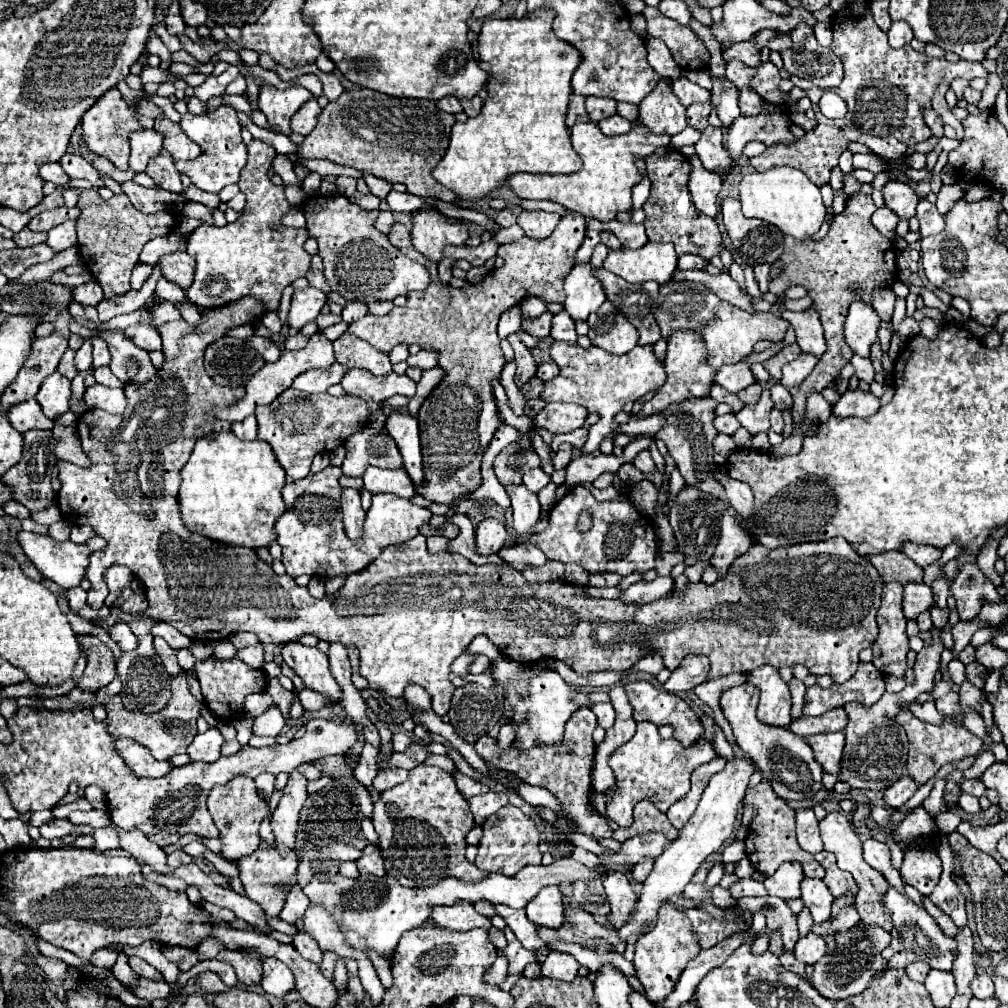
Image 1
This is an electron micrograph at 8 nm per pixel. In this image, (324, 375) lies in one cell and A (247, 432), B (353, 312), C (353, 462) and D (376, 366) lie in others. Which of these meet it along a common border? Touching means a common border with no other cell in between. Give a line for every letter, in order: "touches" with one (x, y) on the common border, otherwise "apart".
A: apart
B: apart
C: apart
D: touches (341, 364)

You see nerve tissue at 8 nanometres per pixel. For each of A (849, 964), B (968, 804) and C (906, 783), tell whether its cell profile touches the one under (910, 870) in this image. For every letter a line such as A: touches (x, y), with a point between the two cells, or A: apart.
A: apart
B: apart
C: apart

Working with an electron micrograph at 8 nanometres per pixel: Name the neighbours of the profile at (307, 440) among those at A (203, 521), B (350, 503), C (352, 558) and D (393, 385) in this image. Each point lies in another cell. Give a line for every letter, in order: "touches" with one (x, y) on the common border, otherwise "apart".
A: touches (275, 456)
B: apart
C: touches (297, 479)
D: touches (365, 401)

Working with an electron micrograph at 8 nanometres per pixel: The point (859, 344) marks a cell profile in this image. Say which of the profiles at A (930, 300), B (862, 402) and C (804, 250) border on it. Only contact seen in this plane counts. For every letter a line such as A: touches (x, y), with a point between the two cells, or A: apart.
A: apart
B: apart
C: touches (844, 321)

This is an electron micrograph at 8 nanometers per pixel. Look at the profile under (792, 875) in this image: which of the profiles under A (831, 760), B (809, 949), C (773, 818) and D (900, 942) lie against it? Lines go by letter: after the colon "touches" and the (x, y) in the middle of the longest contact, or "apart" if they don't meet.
A: apart
B: apart
C: touches (788, 861)
D: apart

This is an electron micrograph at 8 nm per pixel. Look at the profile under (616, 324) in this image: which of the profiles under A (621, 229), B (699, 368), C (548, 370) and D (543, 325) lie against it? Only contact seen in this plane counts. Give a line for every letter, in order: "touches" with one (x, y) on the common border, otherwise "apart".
A: apart
B: apart
C: apart
D: apart

